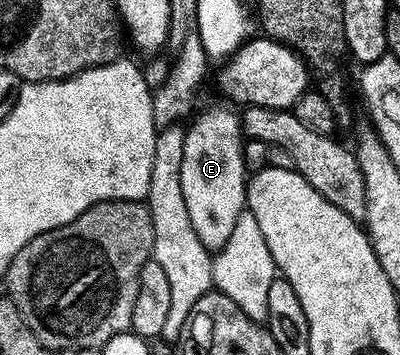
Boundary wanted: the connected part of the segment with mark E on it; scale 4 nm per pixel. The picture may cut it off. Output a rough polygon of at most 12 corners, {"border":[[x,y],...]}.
{"border":[[240,116],[186,128],[181,188],[201,245],[229,241],[246,208]]}

